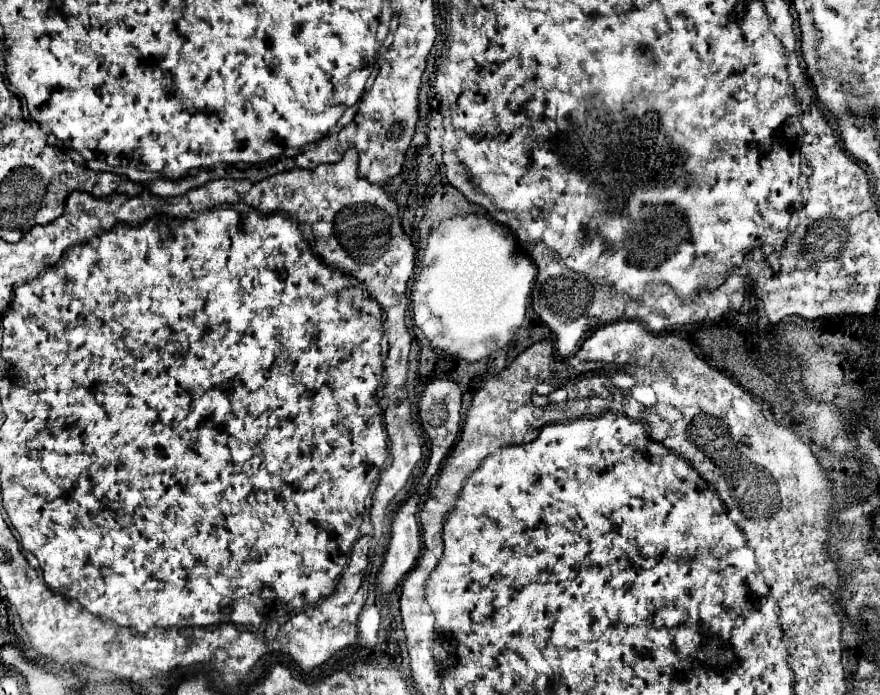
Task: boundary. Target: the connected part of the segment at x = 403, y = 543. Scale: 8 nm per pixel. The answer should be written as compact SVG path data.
M416 496L408 498L394 516L388 552L378 578L384 594L390 594L398 586L398 582L416 566L420 558L422 542L420 542L420 526L416 520L418 502L420 500Z

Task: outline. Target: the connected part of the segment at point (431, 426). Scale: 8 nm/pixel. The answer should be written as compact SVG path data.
M440 378L440 380L428 382L420 398L420 410L418 410L420 424L430 438L430 460L428 460L428 468L422 478L432 478L438 472L442 460L448 456L450 448L454 446L458 432L460 432L460 408L462 408L462 392L454 380Z

